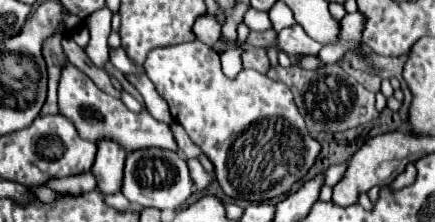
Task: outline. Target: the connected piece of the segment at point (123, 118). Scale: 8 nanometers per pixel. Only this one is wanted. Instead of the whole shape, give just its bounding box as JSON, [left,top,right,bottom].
[57,62,179,154]

